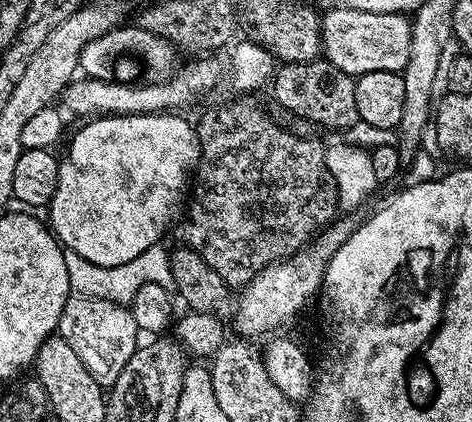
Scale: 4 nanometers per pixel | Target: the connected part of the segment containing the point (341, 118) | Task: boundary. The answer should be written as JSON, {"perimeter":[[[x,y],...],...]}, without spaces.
{"perimeter":[[[325,59],[280,64],[273,74],[274,85],[276,103],[281,108],[296,113],[294,115],[296,118],[312,126],[324,125],[327,129],[351,129],[354,125],[360,124],[357,115],[355,78],[333,67]]]}

